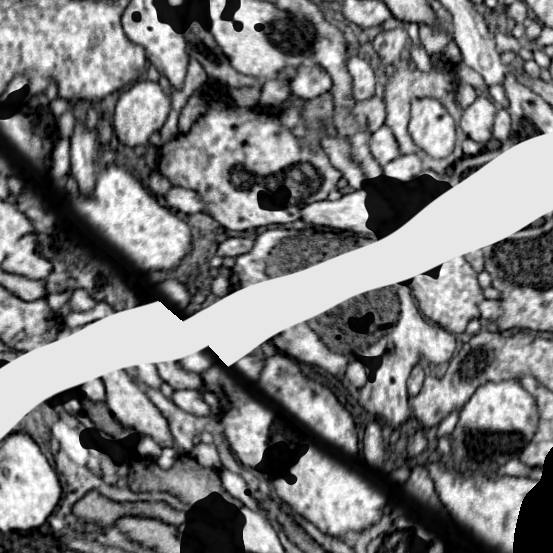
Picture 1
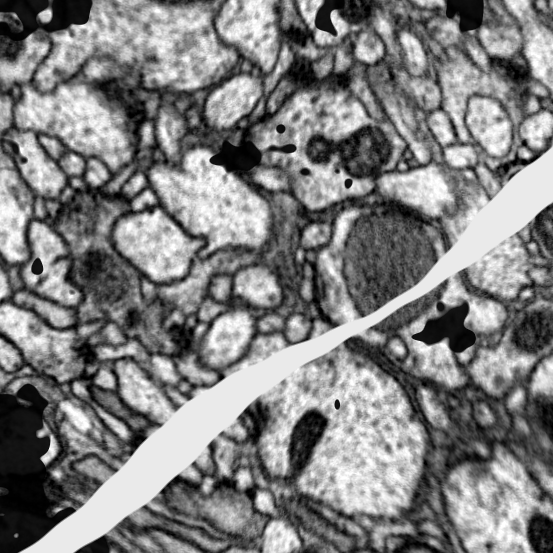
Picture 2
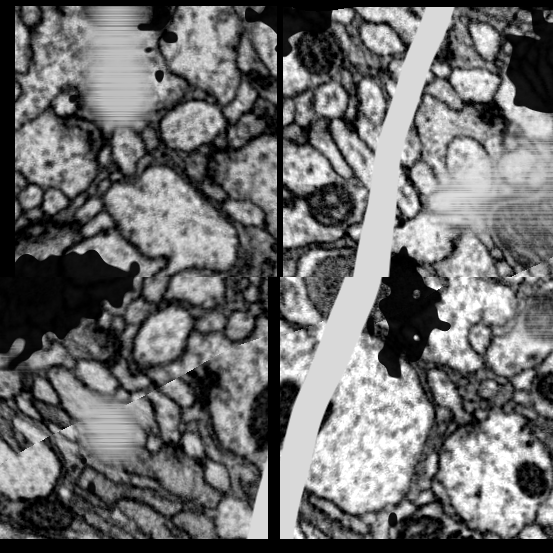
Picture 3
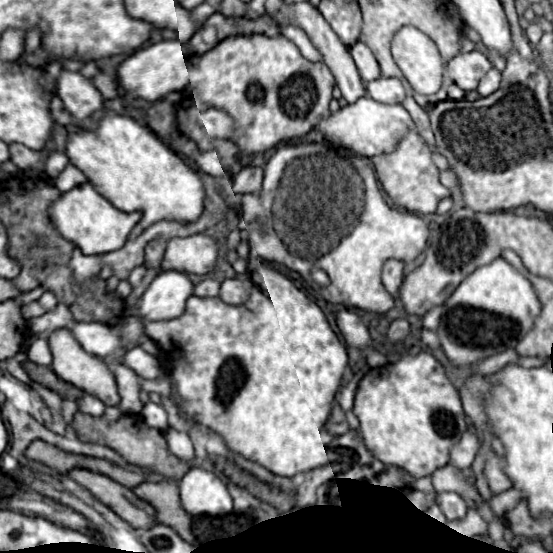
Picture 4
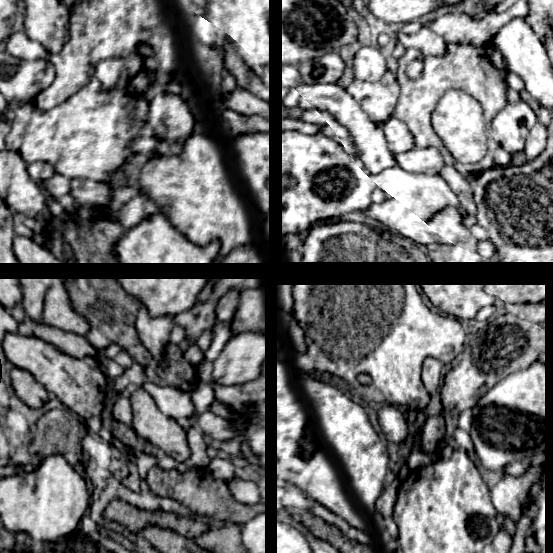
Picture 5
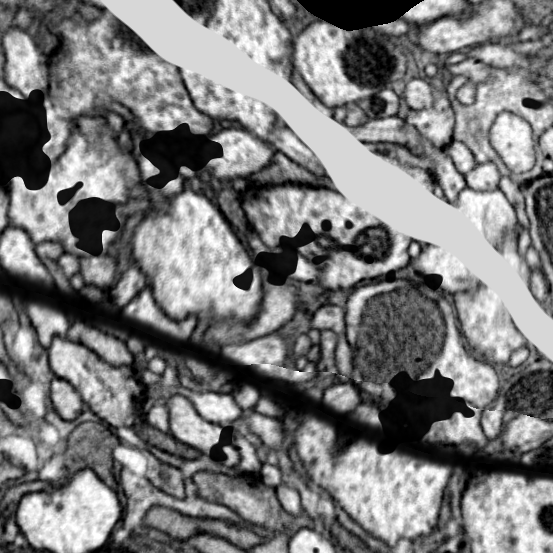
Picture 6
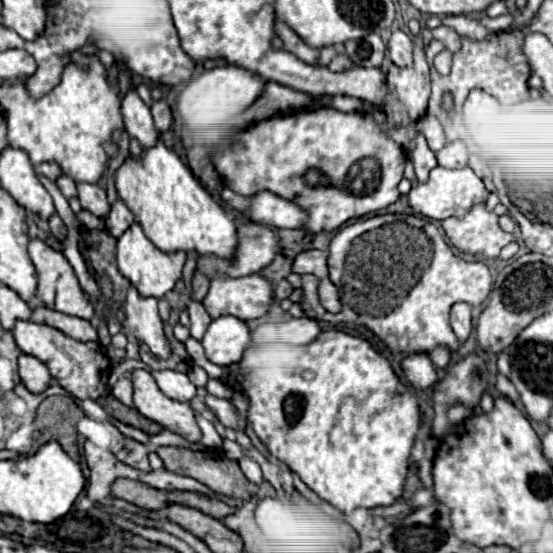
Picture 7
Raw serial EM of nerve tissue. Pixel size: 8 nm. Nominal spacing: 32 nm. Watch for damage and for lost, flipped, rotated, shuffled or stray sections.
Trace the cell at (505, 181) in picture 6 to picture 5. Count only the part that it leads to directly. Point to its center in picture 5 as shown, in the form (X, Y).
(458, 182)

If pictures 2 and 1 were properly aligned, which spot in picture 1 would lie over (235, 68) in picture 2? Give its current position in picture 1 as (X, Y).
(142, 71)

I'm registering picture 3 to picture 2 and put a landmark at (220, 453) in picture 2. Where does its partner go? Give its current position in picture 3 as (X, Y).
(161, 414)

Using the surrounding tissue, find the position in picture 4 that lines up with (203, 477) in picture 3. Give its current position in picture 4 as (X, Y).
(165, 448)

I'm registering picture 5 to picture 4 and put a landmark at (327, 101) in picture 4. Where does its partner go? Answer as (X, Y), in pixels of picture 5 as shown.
(369, 190)

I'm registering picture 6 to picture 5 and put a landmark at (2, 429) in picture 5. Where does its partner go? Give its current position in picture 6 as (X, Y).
(33, 443)

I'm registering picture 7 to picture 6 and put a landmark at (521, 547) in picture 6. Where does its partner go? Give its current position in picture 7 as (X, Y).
(510, 517)

